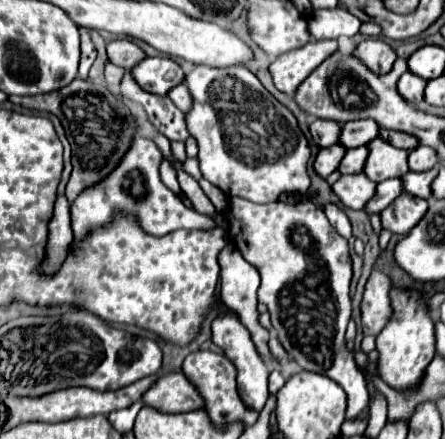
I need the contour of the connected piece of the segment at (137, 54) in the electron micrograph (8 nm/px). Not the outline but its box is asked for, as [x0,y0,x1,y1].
[106,39,146,71]

